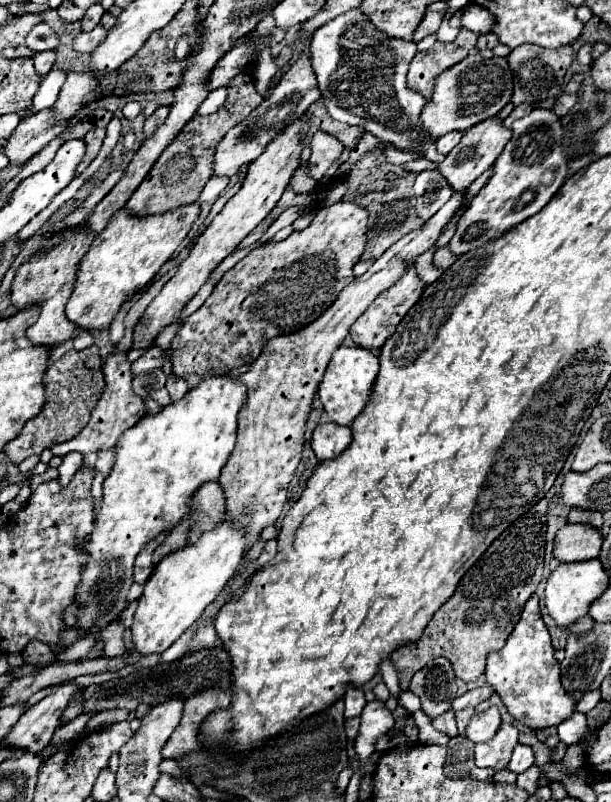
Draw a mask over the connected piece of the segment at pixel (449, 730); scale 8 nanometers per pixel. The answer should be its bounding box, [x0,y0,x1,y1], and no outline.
[430,710,458,736]

